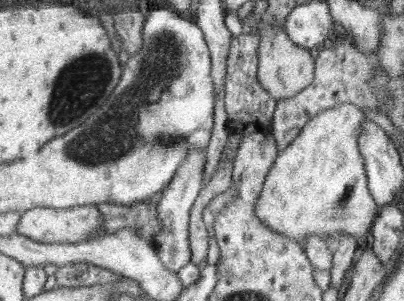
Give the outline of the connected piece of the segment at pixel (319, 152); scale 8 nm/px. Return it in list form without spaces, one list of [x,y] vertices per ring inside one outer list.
[[[352,103],[339,104],[320,112],[306,124],[296,140],[291,141],[281,155],[276,158],[274,168],[270,170],[257,203],[257,214],[266,226],[284,236],[302,244],[308,236],[331,236],[336,240],[342,234],[350,234],[363,239],[373,228],[380,212],[380,206],[369,187],[369,176],[366,171],[365,157],[361,150],[361,135],[364,131],[366,115],[364,110]]]

